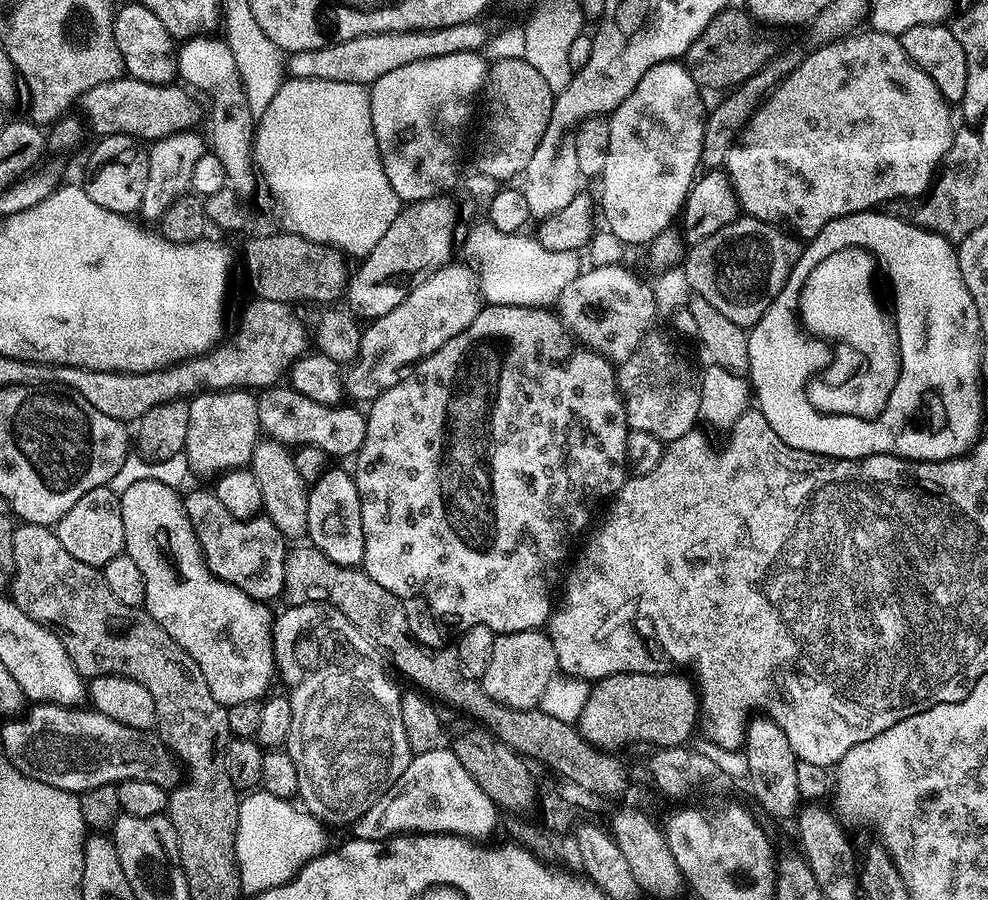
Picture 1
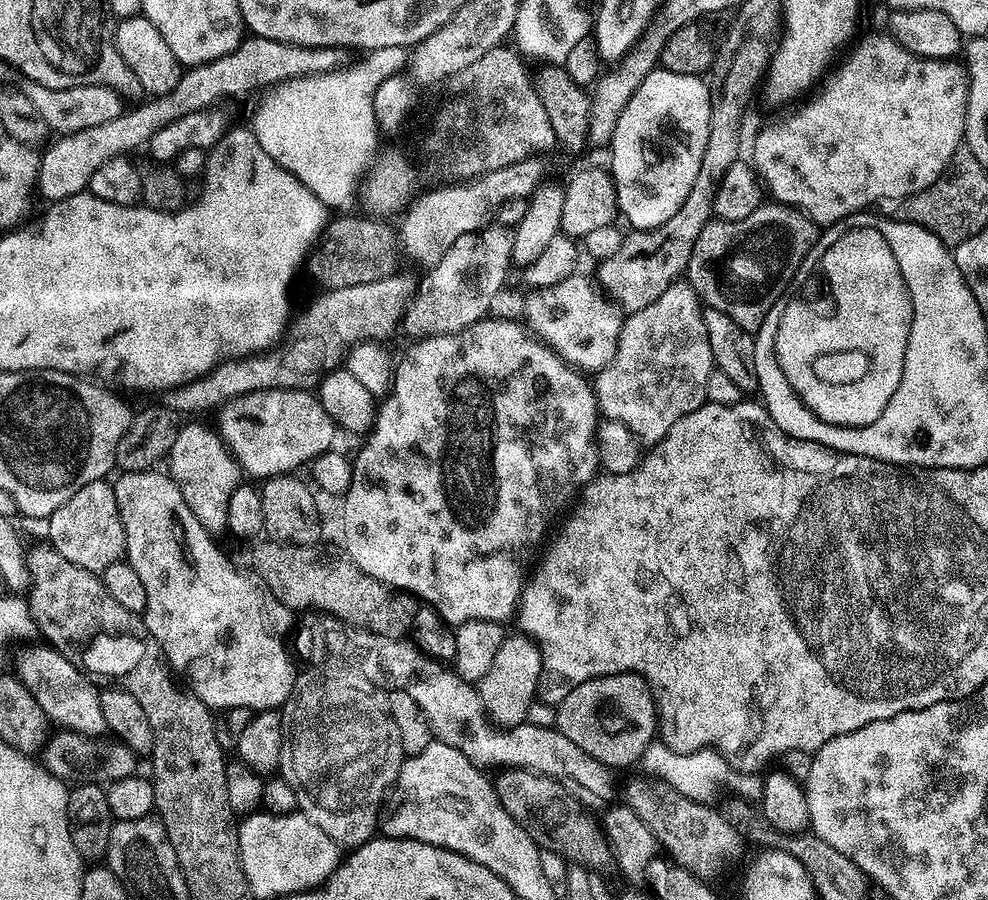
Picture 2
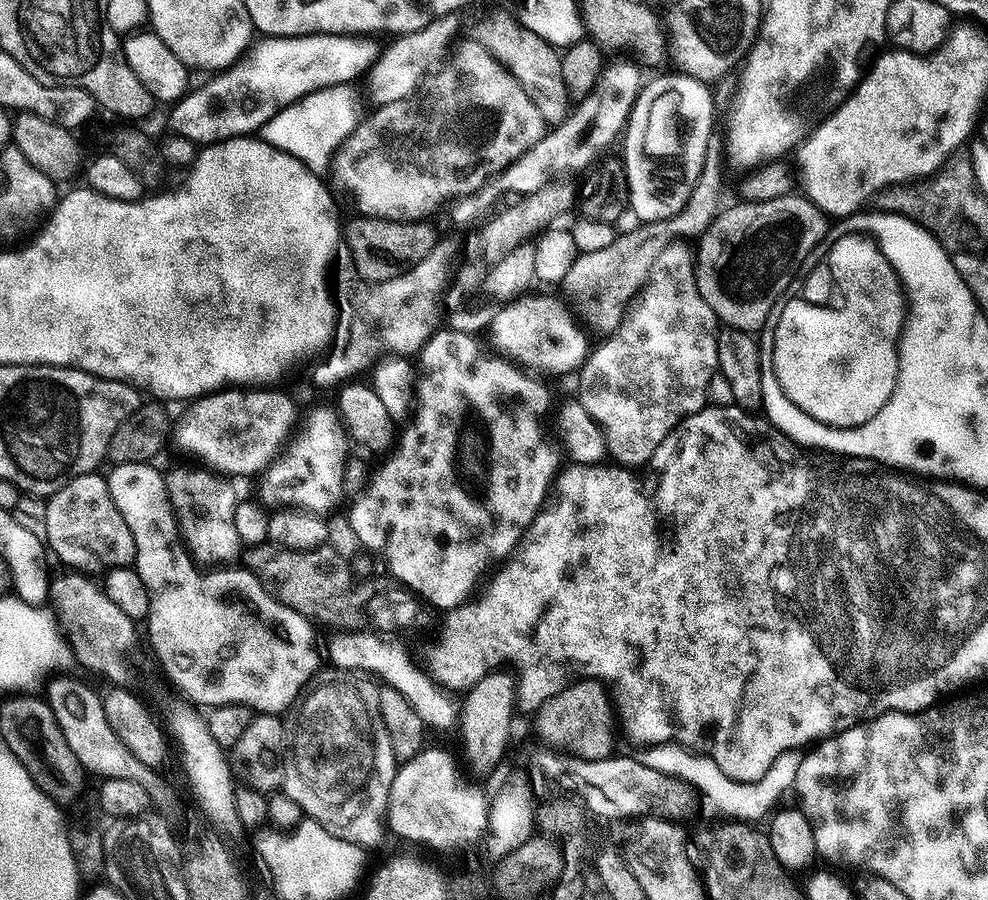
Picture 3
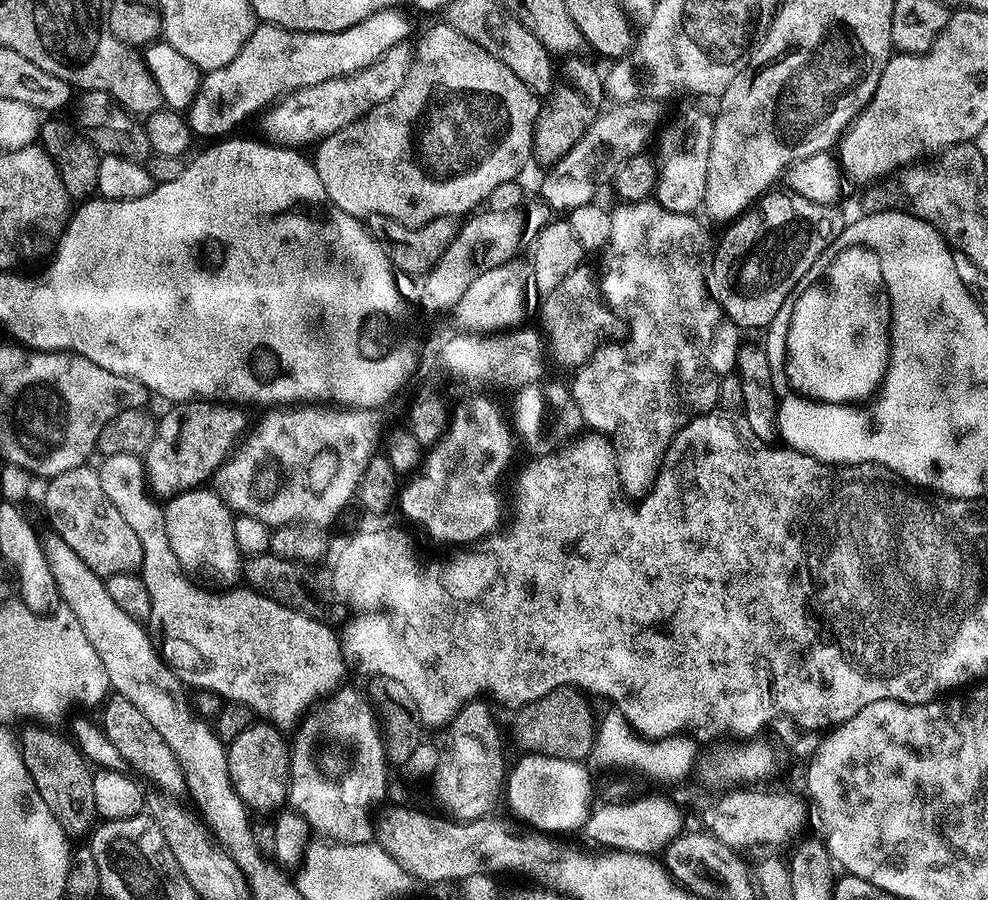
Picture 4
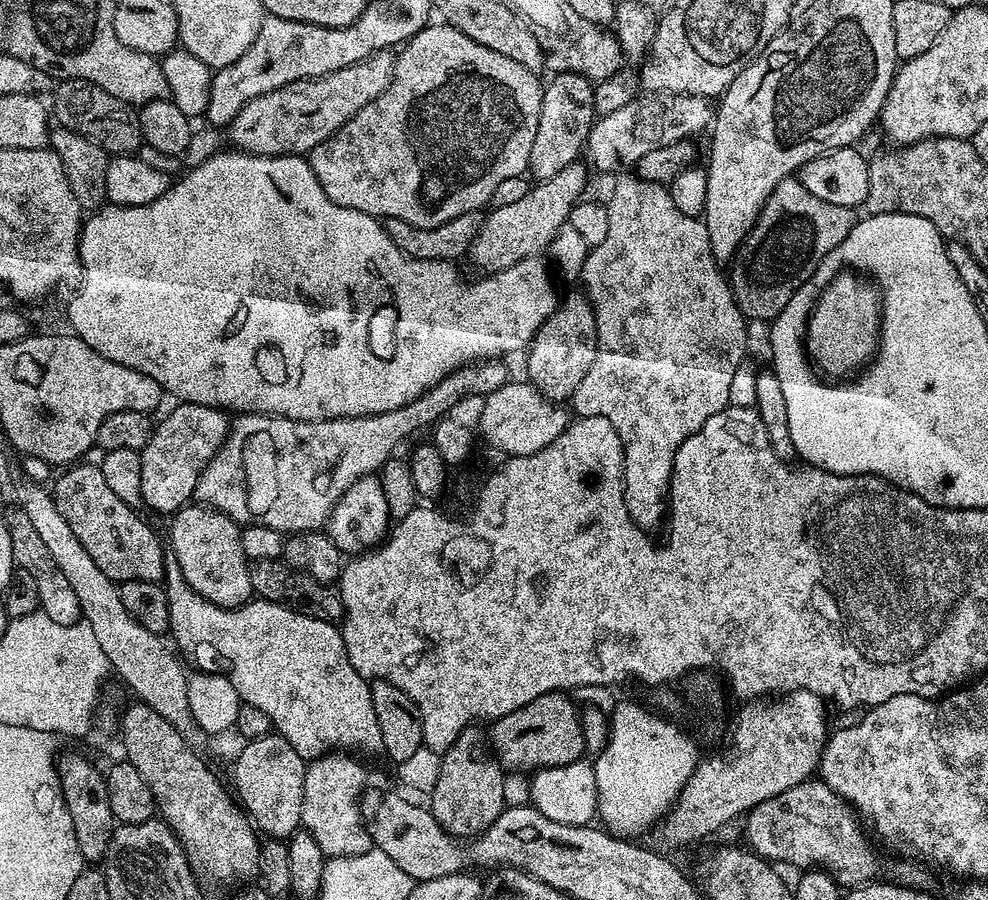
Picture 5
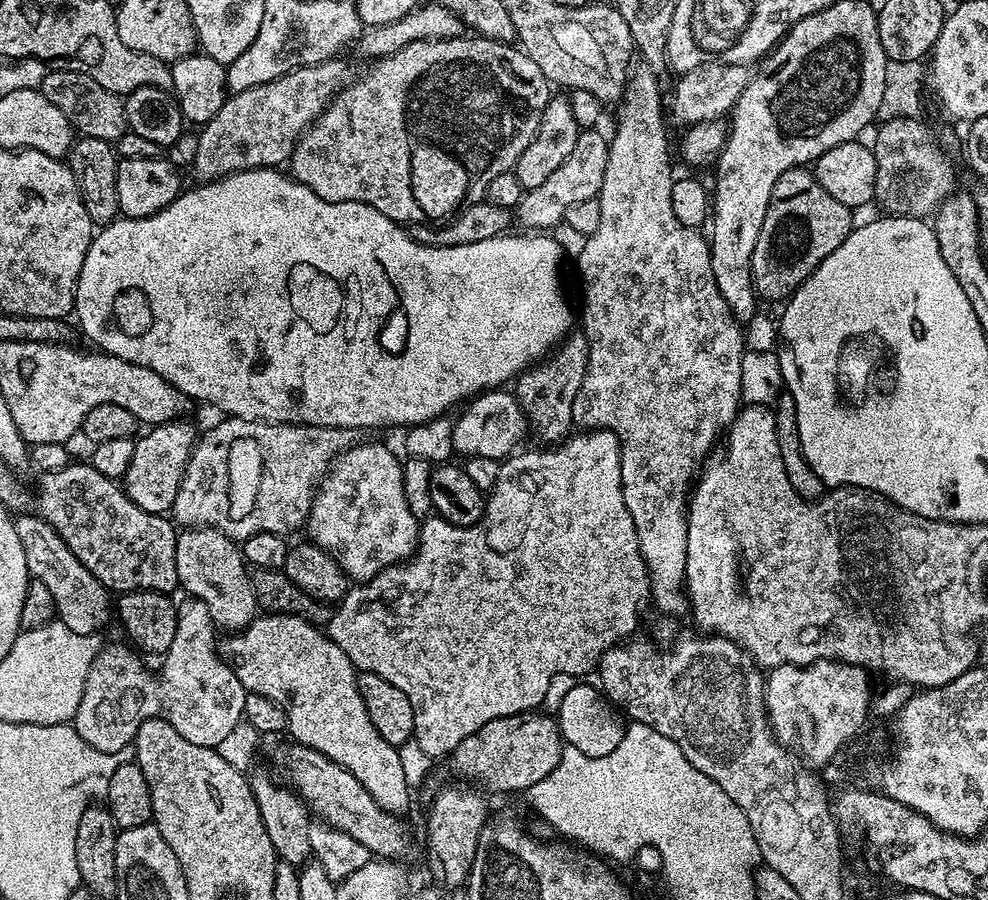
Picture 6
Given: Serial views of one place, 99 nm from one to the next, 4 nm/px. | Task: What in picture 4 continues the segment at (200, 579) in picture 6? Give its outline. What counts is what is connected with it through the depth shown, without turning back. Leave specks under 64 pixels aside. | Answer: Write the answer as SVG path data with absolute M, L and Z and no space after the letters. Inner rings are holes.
M208 486L189 488L171 497L164 508L164 522L168 527L168 537L172 543L176 557L186 570L197 568L208 580L221 580L221 585L232 586L242 576L242 553L238 542L234 540L236 516L228 505L228 501L219 491L211 492Z

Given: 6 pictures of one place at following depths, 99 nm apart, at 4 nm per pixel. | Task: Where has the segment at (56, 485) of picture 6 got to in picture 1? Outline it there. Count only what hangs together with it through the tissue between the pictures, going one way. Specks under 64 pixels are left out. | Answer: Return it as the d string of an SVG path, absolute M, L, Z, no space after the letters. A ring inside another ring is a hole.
M112 486L95 488L82 494L66 514L54 525L58 542L66 546L69 554L74 554L78 562L86 562L90 566L103 569L110 558L118 558L124 552L126 529L122 527L122 506L117 489Z

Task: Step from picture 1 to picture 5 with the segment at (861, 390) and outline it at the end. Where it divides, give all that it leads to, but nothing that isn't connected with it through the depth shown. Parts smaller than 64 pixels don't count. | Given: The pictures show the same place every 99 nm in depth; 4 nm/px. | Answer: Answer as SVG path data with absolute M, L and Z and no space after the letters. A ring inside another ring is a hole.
M852 270L841 272L822 289L808 317L806 351L809 361L828 378L848 378L859 373L876 355L881 311L882 296L875 283Z

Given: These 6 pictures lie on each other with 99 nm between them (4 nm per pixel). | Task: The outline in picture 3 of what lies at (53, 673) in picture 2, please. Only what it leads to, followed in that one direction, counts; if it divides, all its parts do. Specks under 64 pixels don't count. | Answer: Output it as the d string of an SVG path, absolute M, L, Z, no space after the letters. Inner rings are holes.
M56 674L47 681L46 699L50 710L54 710L54 718L58 718L58 726L62 726L62 734L70 750L74 750L85 773L106 772L114 765L120 765L122 758L131 759L130 750L126 750L126 742L122 742L122 738L114 734L114 726L106 722L103 695L99 691L96 693L90 685L68 675L72 674Z

